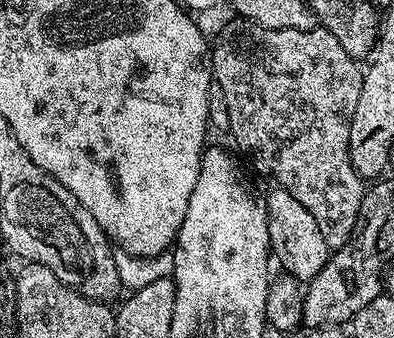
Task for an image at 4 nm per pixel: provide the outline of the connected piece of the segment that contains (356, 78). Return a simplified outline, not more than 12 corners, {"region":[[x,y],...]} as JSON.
{"region":[[223,25],[233,146],[330,248],[367,193],[363,68],[321,25]]}

